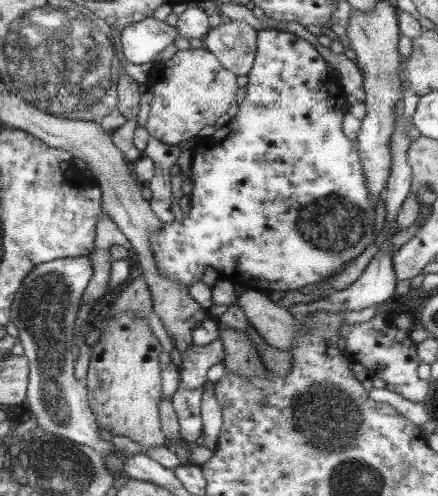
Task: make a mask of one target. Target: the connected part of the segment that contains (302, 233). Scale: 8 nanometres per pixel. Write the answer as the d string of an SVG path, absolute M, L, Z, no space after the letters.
M263 29L262 31L257 32L257 39L255 43L255 58L250 71L246 74L246 78L248 79L248 83L245 85L242 91L242 98L239 101L239 106L237 106L236 114L230 117L230 119L226 122L226 124L216 128L215 132L208 137L210 143L208 141L208 145L205 147L202 146L200 138L195 139L193 142L193 146L191 148L192 156L190 161L190 173L189 176L191 178L191 182L193 183L193 189L190 193L190 210L182 217L180 223L178 221L172 221L169 223L162 224L156 232L153 232L149 236L149 247L150 252L153 254L153 259L155 260L155 265L160 276L165 276L165 278L169 278L169 280L177 280L180 284L184 286L190 286L195 282L198 282L200 278L202 278L202 272L204 272L204 268L206 266L210 266L212 270L220 275L223 280L230 281L235 284L237 289L250 289L254 291L259 291L263 293L269 293L274 290L277 291L286 291L286 290L297 290L303 286L308 286L308 284L317 282L318 280L323 280L323 278L329 278L329 276L334 276L339 273L341 267L349 260L355 259L359 254L362 254L364 250L366 250L366 246L370 246L374 242L374 238L376 238L377 233L374 232L374 204L371 203L369 196L369 189L366 188L365 183L365 172L362 169L360 154L356 152L357 146L351 141L349 138L344 136L344 133L341 129L341 122L344 116L344 112L346 112L346 102L344 104L338 104L336 102L336 98L338 98L338 94L340 94L340 86L338 86L338 82L336 80L328 80L328 70L326 70L326 62L322 60L322 56L310 46L306 40L302 38L298 38L298 36L294 36L294 34L290 34L288 32L283 32L280 30L274 29Z

